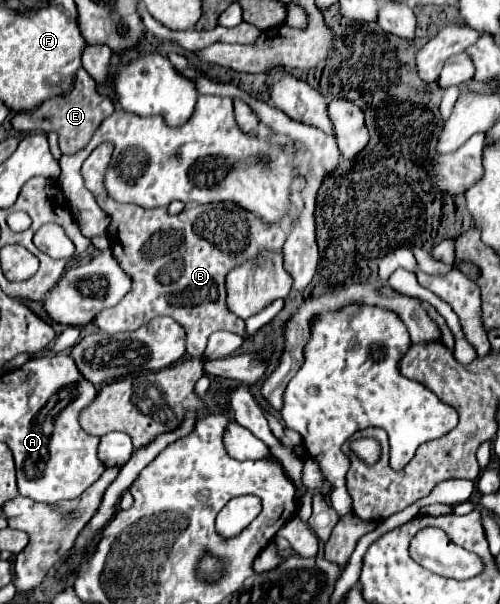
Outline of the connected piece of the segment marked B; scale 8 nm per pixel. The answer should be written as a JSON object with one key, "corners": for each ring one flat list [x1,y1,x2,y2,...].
{"corners":[[100,144,84,162,84,180,86,180,86,188,96,196,98,206,110,216,108,238,112,244,112,252,120,268,130,276,132,290,116,306,98,312,94,318,94,324,106,334,116,334,116,332,132,332,142,324,146,324,148,320,152,320,154,316,172,316,176,322,182,324,186,332,186,354,192,358,202,358,208,336,218,330,246,336,244,320,232,314,226,304,226,274,236,266,256,258,260,252,282,252,286,234,280,228,280,224,266,224,254,212,246,212,234,202,200,204,200,206,184,208,176,216,170,216,166,208,146,210,134,204,118,204,106,196,102,180,98,180,98,176,104,176,104,170,106,170,104,160,110,162,110,154,112,154,112,146]]}

